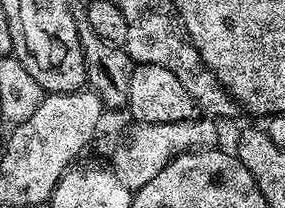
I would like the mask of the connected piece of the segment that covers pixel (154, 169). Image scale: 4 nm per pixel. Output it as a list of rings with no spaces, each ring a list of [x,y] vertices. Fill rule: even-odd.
[[[195,119],[180,123],[130,123],[130,126],[118,137],[114,145],[114,154],[109,164],[114,174],[131,191],[144,187],[159,171],[164,171],[172,159],[185,153],[196,153],[199,149],[213,149],[219,144],[218,129],[213,120]]]

